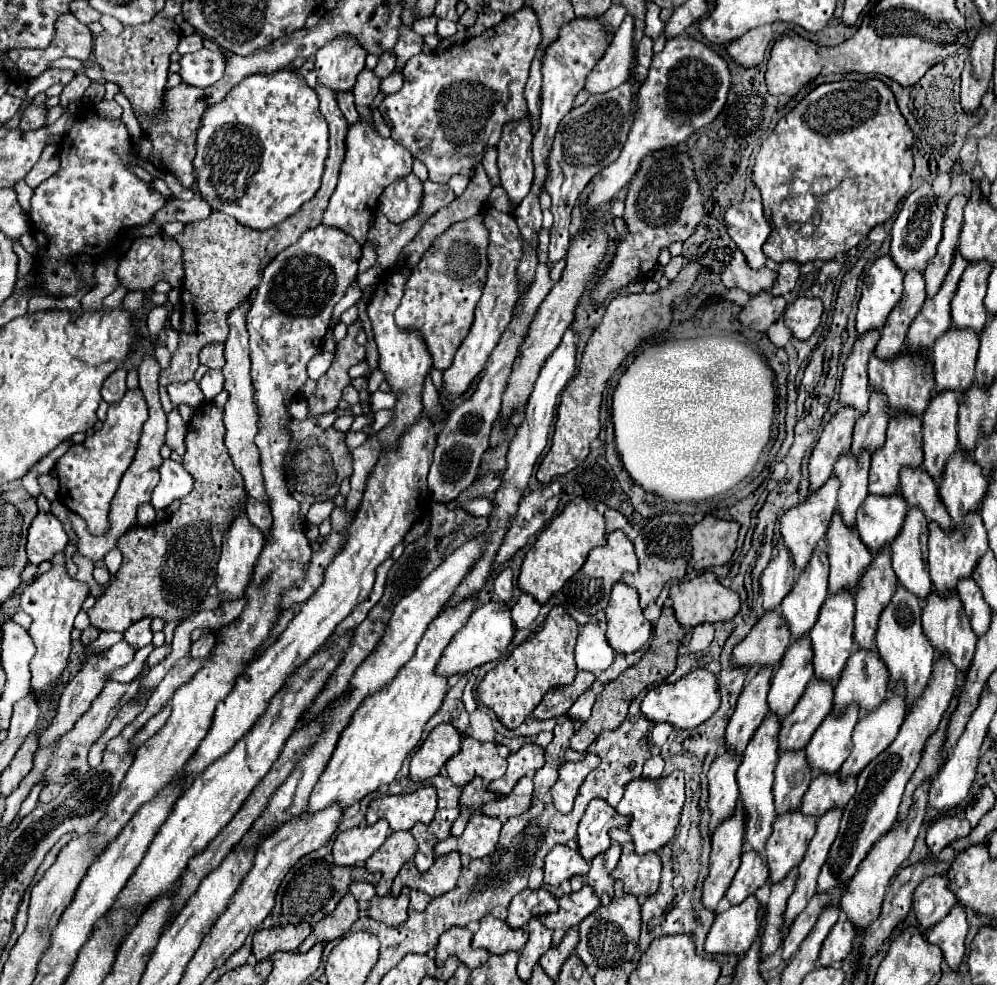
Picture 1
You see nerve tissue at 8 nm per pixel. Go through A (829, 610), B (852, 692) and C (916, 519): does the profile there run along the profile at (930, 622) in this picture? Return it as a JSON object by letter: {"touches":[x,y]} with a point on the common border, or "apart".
{"A":"apart","B":"apart","C":{"touches":[928,593]}}

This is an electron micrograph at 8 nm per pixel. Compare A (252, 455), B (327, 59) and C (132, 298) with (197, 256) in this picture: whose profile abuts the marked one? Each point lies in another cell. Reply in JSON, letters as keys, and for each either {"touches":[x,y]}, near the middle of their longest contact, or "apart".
{"A":{"touches":[229,316]},"B":{"touches":[327,89]},"C":"apart"}

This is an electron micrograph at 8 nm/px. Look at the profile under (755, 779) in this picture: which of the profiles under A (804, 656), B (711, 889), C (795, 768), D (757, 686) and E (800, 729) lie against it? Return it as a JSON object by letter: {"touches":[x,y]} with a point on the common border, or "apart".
{"A":{"touches":[776,714]},"B":{"touches":[744,819]},"C":{"touches":[772,784]},"D":{"touches":[754,731]},"E":{"touches":[778,736]}}

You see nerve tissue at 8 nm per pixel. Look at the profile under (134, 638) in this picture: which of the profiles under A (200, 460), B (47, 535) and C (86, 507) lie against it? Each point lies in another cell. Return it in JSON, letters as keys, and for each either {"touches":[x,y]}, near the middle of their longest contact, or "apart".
{"A":{"touches":[138,621]},"B":"apart","C":"apart"}

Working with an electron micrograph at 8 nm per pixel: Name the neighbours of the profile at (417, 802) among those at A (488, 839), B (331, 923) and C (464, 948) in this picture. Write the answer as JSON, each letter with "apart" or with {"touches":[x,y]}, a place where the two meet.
{"A":"apart","B":"apart","C":"apart"}

